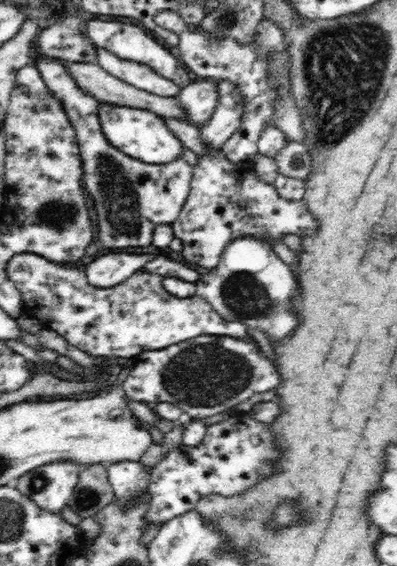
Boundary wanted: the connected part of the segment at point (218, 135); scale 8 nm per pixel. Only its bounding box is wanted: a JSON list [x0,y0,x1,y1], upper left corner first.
[200,80,244,149]

